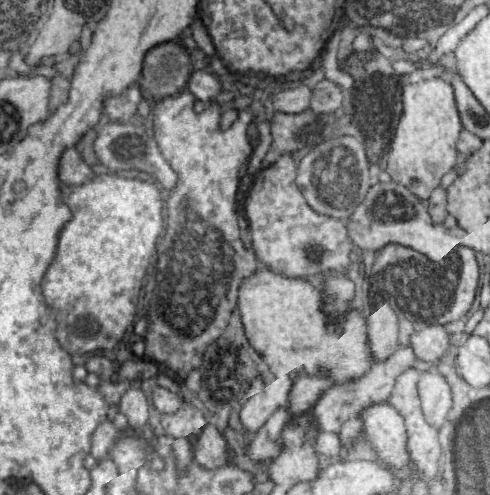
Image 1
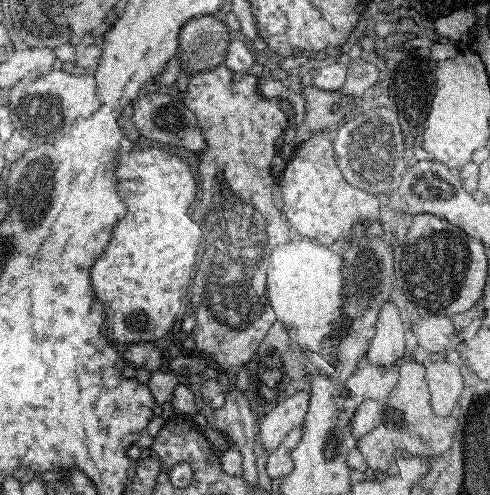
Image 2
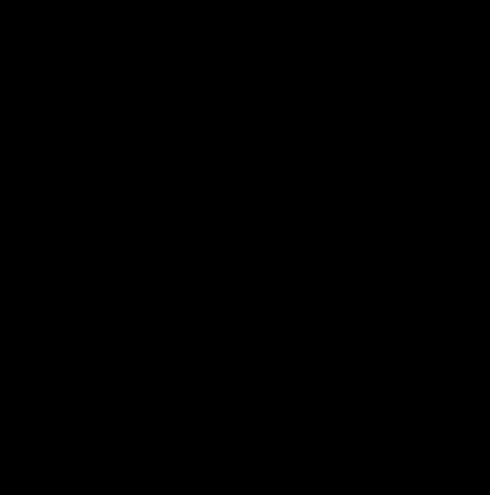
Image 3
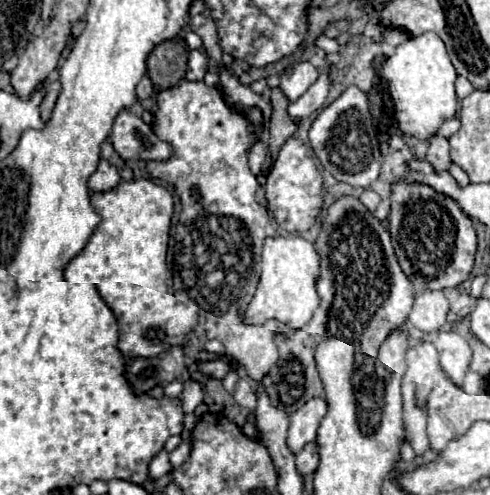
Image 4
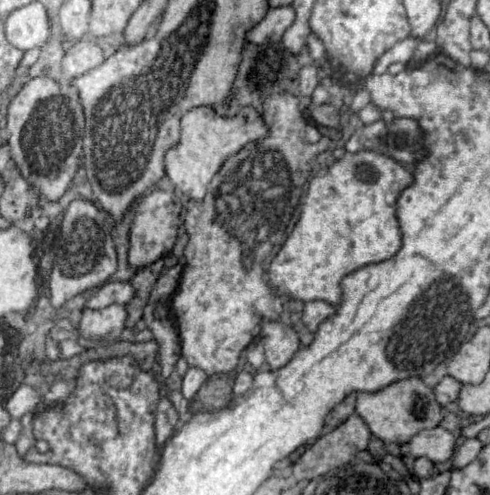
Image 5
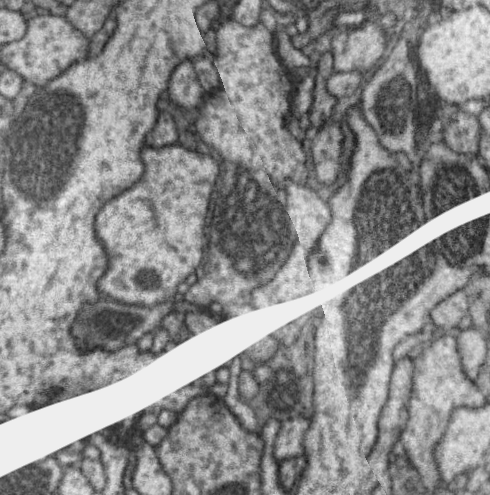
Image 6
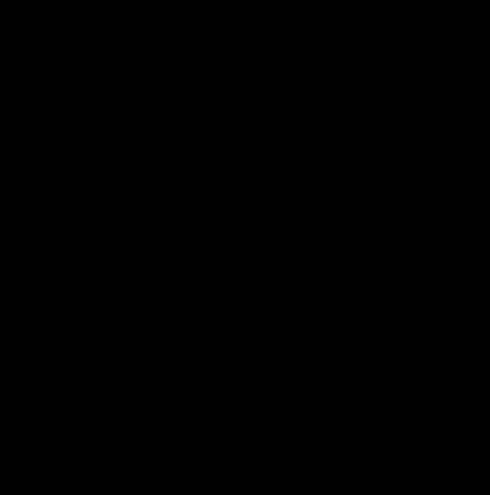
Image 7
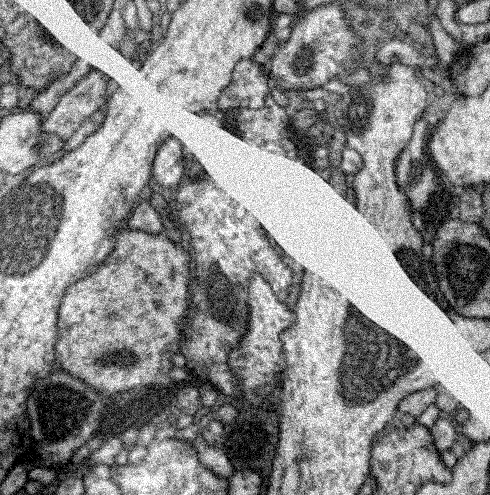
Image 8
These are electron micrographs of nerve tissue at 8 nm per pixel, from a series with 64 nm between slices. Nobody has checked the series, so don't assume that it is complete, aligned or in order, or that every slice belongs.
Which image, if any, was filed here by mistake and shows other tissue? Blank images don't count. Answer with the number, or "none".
none

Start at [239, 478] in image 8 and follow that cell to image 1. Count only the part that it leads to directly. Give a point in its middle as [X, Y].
[273, 396]

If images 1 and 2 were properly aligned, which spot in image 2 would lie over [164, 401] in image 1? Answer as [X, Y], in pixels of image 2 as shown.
[212, 394]

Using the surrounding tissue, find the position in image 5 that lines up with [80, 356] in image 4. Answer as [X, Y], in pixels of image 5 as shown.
[441, 185]

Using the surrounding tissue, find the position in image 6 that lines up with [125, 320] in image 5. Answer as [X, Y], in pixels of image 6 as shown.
[336, 55]

